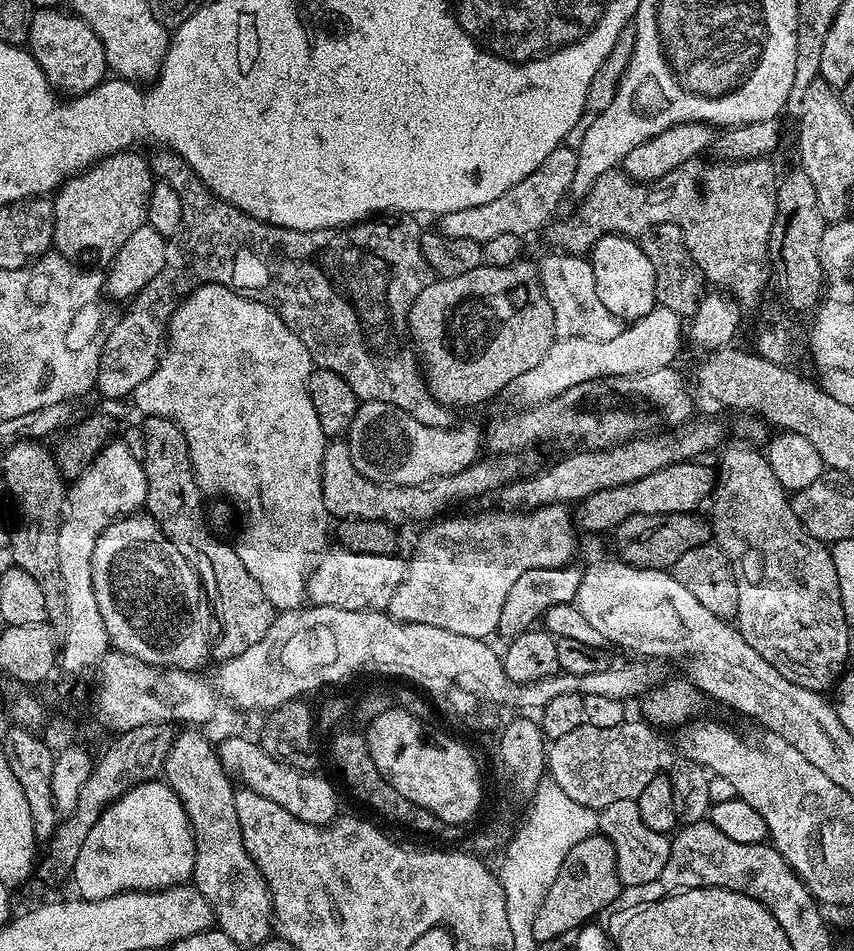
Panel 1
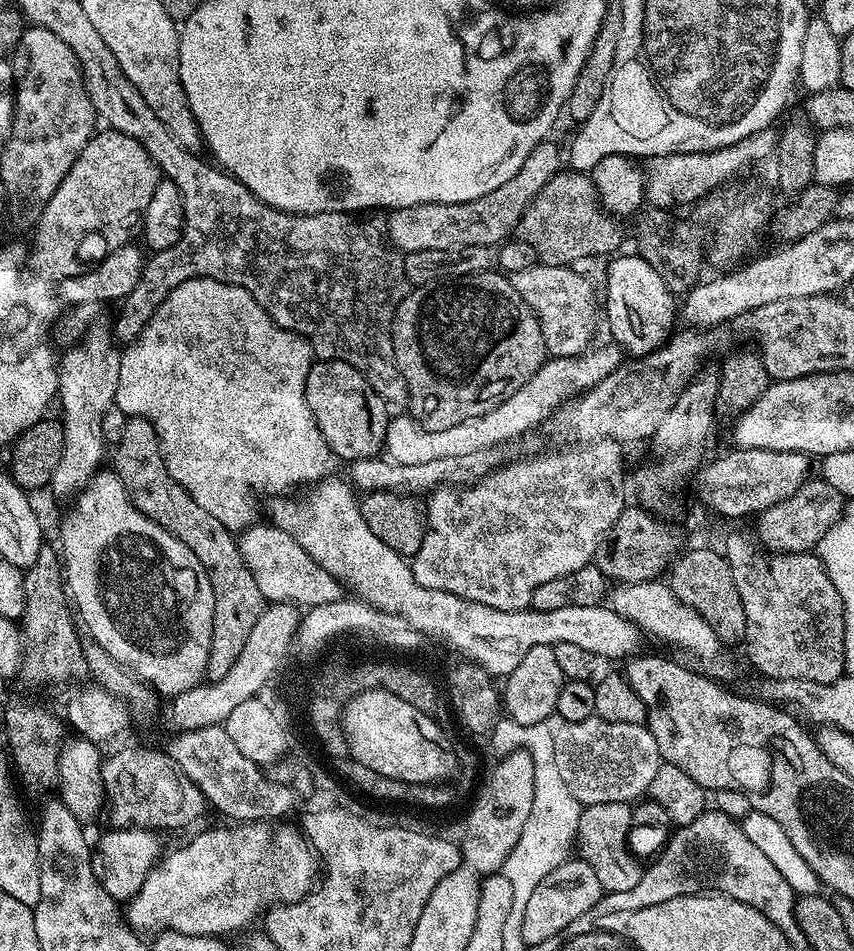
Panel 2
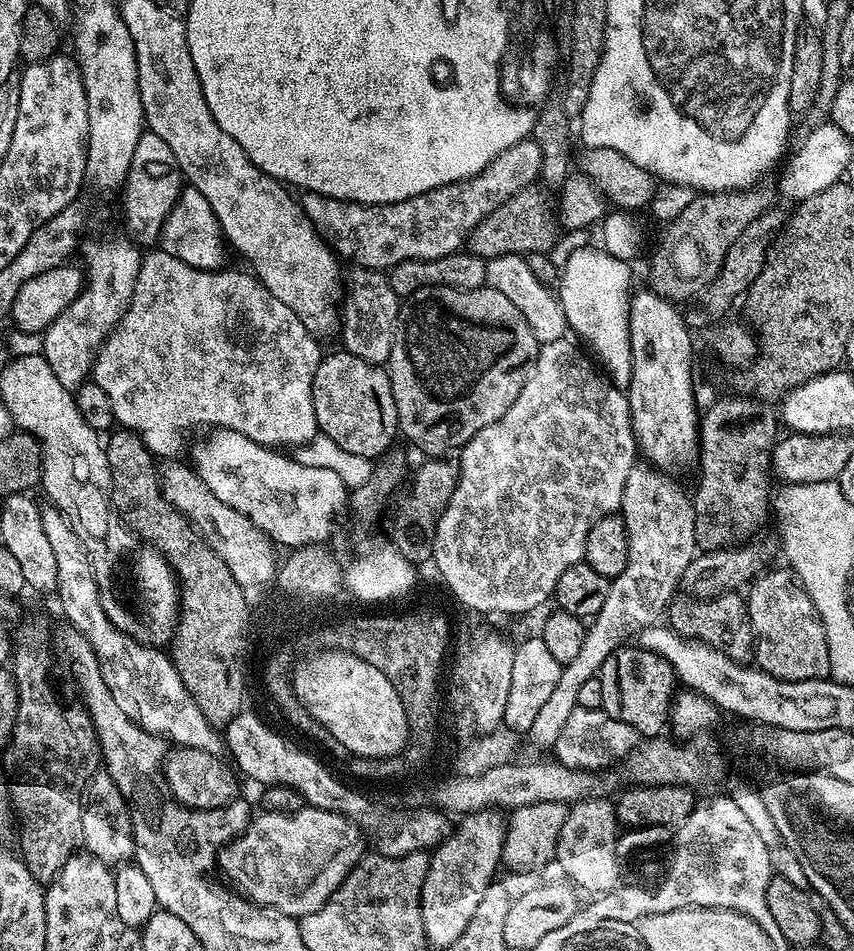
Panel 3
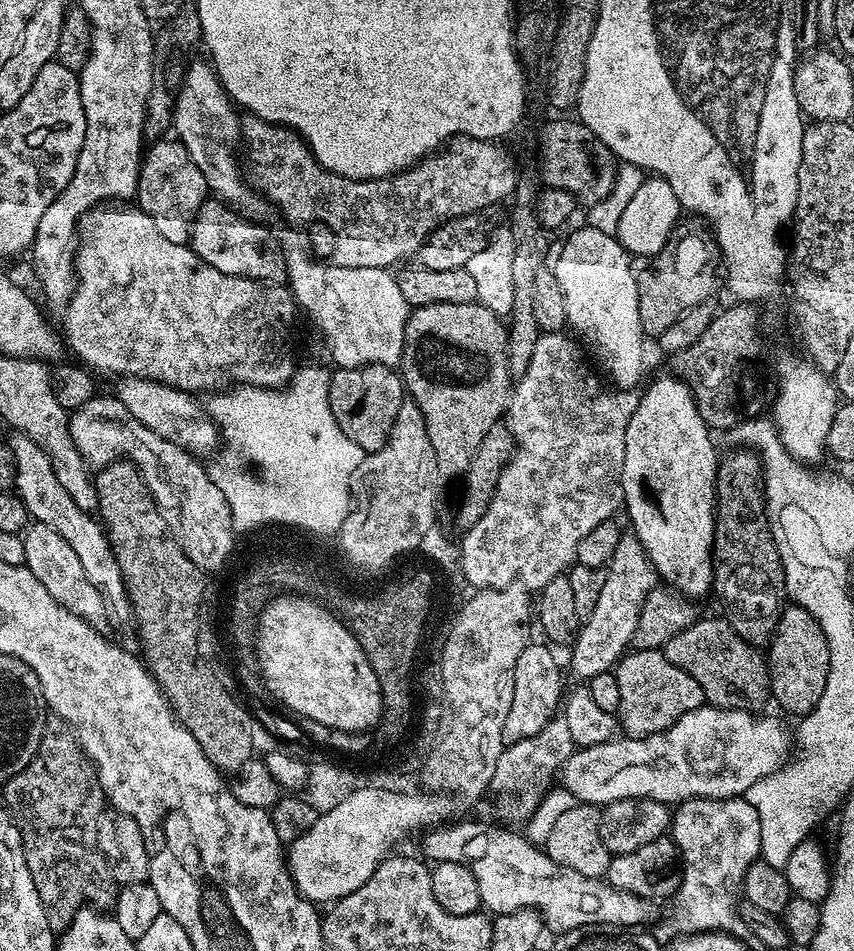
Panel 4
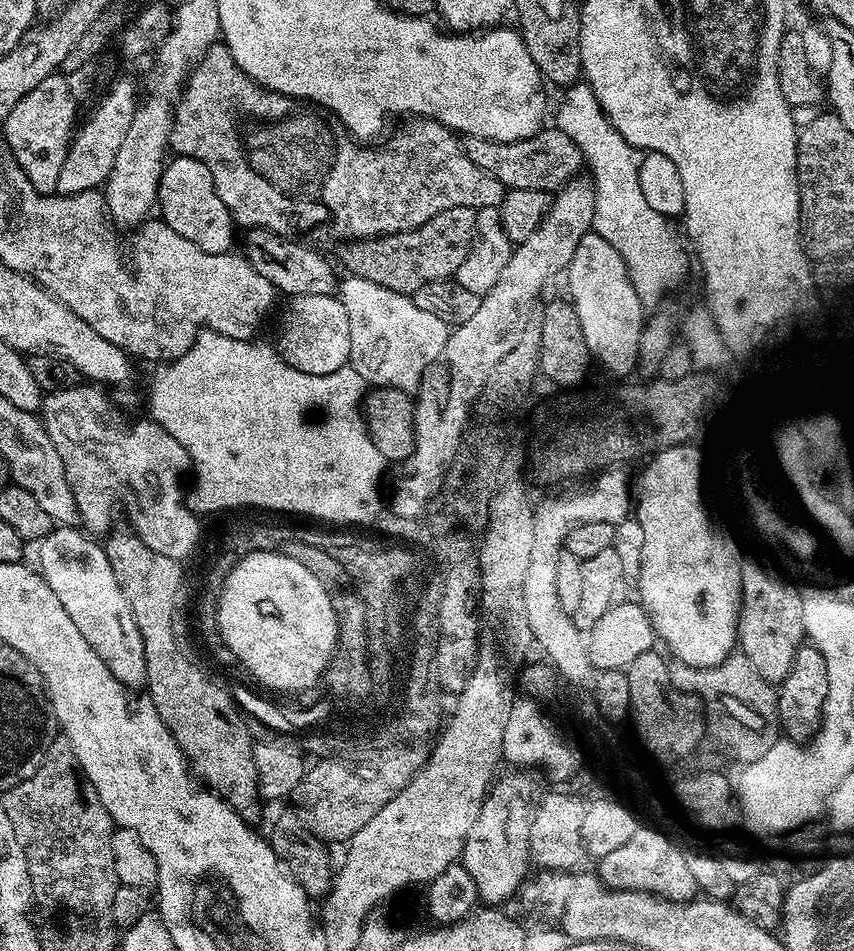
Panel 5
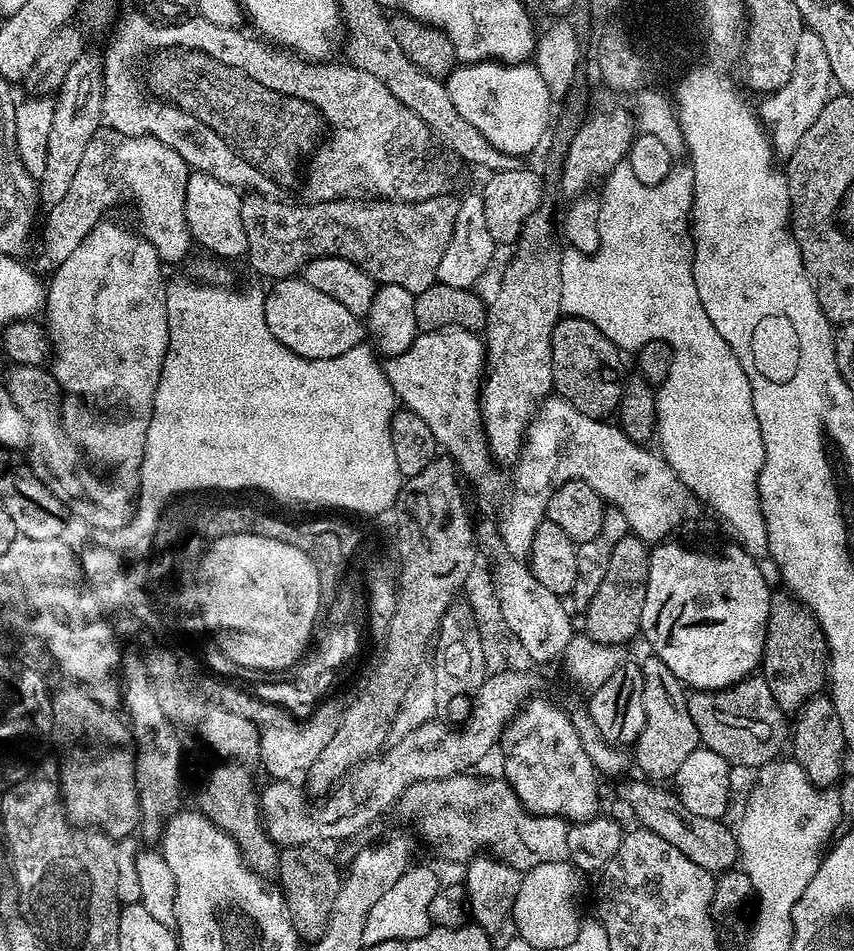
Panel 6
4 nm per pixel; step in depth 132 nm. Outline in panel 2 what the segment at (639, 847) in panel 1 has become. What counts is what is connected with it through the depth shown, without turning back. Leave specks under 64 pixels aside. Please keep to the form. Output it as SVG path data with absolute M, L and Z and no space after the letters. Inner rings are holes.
M602 802L587 805L580 813L576 844L579 859L586 861L598 877L605 892L621 892L638 886L642 864L628 848L628 831L632 828L632 804Z

